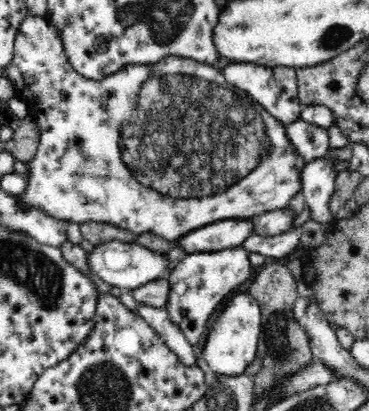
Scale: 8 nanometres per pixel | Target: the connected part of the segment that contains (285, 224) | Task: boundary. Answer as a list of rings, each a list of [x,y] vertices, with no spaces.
[[[289,206],[265,212],[255,216],[254,219],[255,229],[253,229],[253,233],[263,236],[285,235],[285,233],[299,230],[297,213]]]

